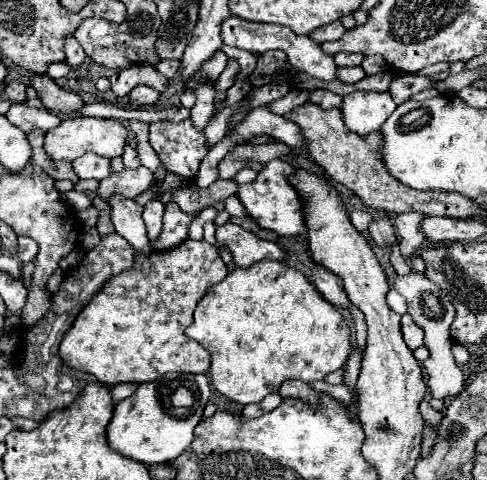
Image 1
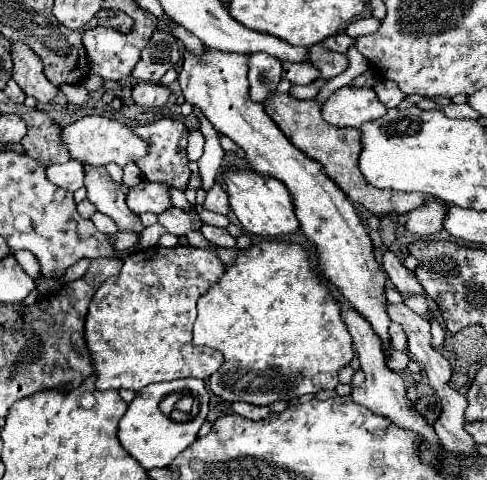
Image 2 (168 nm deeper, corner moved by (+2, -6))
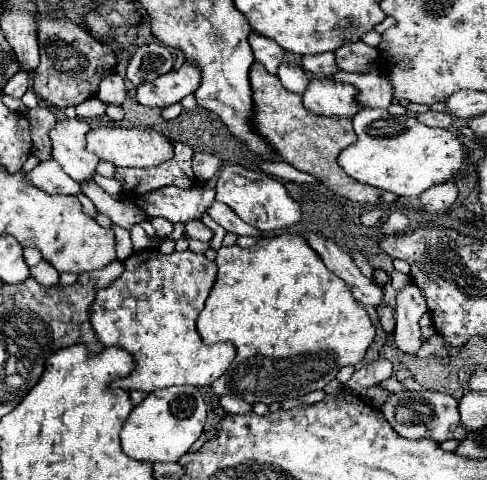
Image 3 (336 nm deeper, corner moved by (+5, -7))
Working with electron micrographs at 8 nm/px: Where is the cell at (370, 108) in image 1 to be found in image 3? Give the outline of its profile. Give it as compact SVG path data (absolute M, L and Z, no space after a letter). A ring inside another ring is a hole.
M312 79L302 99L310 113L322 117L354 117L364 109L354 103L354 87L332 79Z

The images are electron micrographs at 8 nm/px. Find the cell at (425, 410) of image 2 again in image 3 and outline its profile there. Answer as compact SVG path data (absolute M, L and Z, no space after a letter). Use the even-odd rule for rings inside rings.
M412 391L412 393L398 397L398 403L396 403L396 395L392 395L388 399L388 403L382 405L382 413L388 419L388 423L394 427L394 431L408 439L428 437L428 439L442 443L446 439L462 439L466 435L466 429L462 431L462 425L460 425L458 401L454 397L450 397L448 393Z

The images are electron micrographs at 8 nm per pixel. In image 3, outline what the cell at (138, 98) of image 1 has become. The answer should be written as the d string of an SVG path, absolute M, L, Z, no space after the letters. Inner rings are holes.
M184 63L178 71L170 71L136 89L138 103L146 107L168 107L194 93L200 85L200 71Z

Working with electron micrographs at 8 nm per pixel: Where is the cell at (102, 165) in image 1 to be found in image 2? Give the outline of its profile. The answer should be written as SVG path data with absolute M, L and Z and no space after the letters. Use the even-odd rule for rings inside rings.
M69 160L65 164L47 166L45 176L51 184L75 192L75 190L83 188L83 176L85 174L83 174L83 164L79 164L77 160Z

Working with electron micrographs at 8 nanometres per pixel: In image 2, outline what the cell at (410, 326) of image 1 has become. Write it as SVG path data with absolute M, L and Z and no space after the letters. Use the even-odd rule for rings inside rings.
M391 324L389 326L389 336L391 336L391 344L393 344L395 350L401 350L401 352L407 350L407 338L405 338L405 332L401 330L401 326Z

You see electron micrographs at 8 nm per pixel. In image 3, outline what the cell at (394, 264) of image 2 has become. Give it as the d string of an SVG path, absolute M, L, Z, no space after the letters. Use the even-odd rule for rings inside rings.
M408 281L398 293L396 293L396 331L394 339L398 349L402 349L408 355L414 355L422 345L420 325L418 319L422 313L428 311L426 299L422 297L422 289L416 287L414 281Z

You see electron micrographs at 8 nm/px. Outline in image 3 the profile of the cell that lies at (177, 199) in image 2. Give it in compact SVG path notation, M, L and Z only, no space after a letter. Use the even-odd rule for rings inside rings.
M280 233L262 237L248 249L238 245L220 247L216 265L218 277L198 315L196 329L206 345L232 343L236 347L236 359L230 363L228 371L210 385L214 395L238 395L248 403L282 403L324 389L336 377L338 369L364 359L374 339L370 317L364 307L354 301L348 285L322 263L320 255L304 237Z

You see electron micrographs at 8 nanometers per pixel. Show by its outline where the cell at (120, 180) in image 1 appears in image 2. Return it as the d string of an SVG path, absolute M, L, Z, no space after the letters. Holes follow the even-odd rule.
M139 182L137 186L129 188L127 192L127 206L137 212L153 212L153 214L161 214L169 208L173 208L171 198L169 198L169 186L165 184L151 184L151 182Z

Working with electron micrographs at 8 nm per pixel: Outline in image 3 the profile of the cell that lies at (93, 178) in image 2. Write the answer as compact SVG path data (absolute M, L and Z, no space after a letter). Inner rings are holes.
M66 119L50 131L52 157L80 185L92 181L98 167L98 157L86 151L84 135L88 131L90 125L80 119Z

